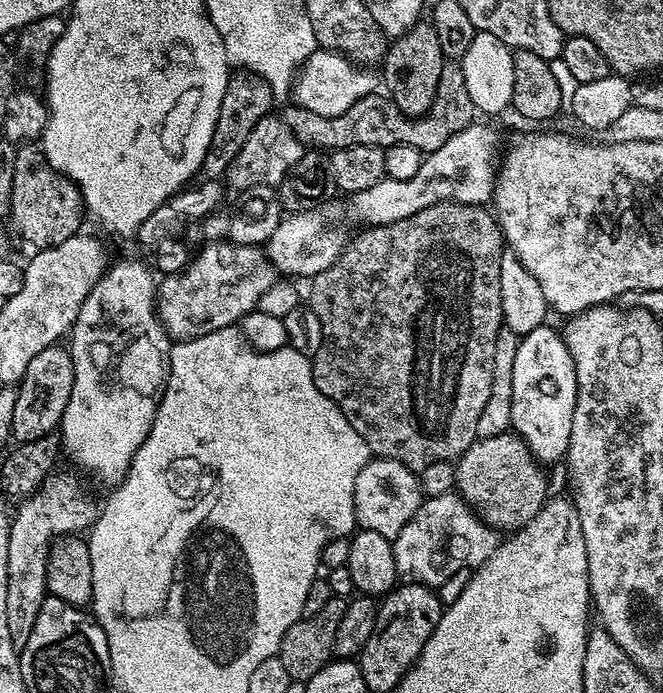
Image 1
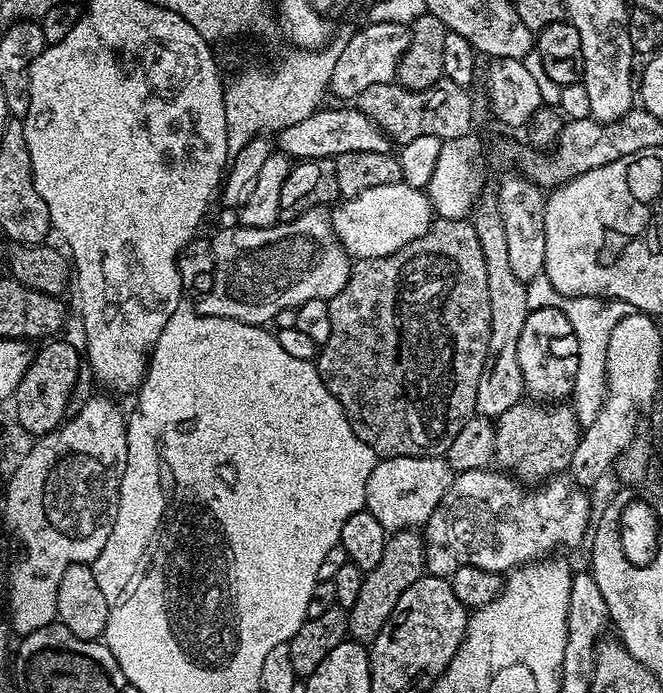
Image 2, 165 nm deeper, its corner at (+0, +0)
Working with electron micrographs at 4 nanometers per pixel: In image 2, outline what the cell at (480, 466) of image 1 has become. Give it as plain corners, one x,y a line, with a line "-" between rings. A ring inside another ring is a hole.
521,402
510,406
510,410
506,410
506,414
498,417
494,423
494,464
507,475
514,476
521,482
543,482
571,469
574,450
582,435
571,403

